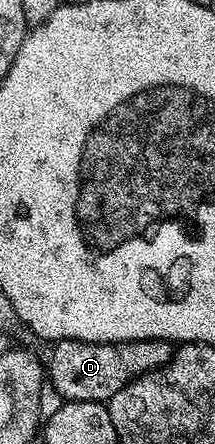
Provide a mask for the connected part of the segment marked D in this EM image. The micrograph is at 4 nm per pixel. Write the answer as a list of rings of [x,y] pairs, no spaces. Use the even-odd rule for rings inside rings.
[[[58,339],[47,359],[47,381],[65,401],[105,403],[134,377],[165,366],[174,348],[163,339],[139,339],[128,343],[88,343],[82,339]]]

